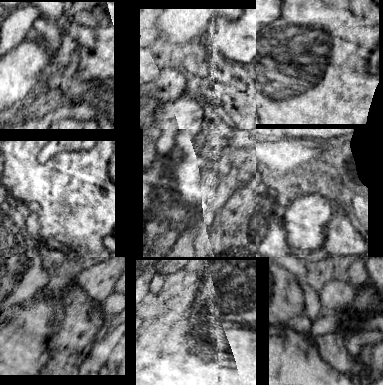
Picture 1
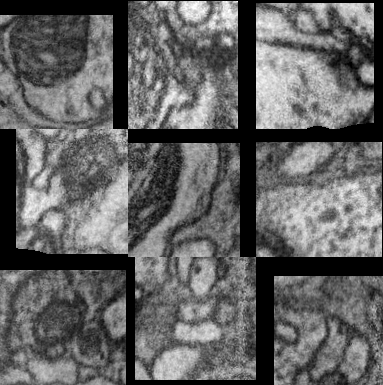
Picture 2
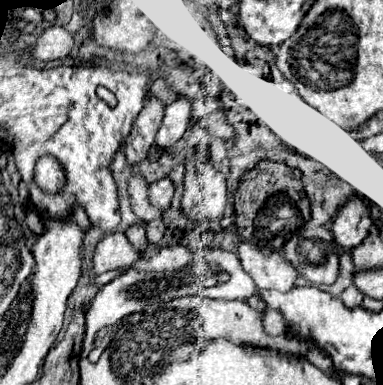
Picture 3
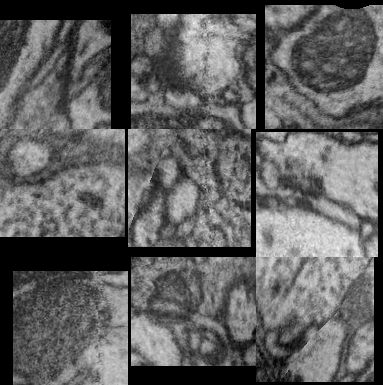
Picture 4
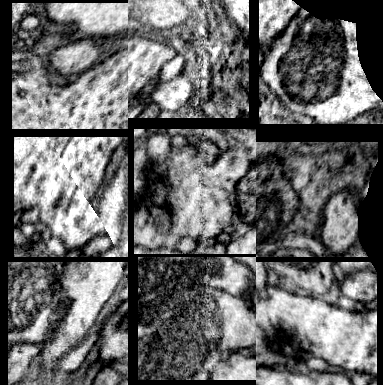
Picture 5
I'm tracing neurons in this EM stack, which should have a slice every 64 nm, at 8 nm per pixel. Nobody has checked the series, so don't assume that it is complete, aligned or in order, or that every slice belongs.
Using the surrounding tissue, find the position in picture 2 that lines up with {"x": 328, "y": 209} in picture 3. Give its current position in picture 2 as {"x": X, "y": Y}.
{"x": 103, "y": 299}

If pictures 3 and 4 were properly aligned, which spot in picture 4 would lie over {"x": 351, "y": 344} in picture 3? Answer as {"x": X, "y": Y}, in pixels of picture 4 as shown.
{"x": 353, "y": 182}

